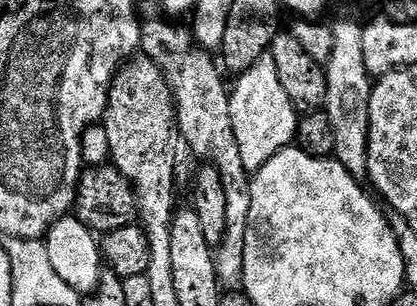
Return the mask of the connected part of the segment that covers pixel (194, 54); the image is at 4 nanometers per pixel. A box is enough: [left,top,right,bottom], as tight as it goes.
[141,16,252,263]

